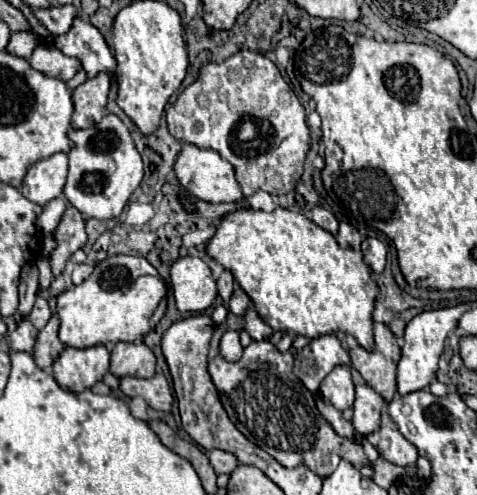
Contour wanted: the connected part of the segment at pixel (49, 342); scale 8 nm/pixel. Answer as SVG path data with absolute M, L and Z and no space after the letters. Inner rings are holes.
M52 316L50 322L40 330L38 340L36 340L34 360L36 360L38 368L44 372L52 372L52 362L64 350L64 344L58 338L58 328L60 328L60 320L58 320L58 316Z

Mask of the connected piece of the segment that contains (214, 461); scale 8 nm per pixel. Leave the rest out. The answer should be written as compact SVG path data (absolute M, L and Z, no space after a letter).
M210 450L208 458L210 458L210 464L216 474L230 474L240 464L234 454L224 452L224 450Z

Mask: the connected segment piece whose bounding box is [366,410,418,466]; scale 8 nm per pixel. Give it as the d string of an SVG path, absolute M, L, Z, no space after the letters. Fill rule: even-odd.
M388 412L382 414L382 426L378 432L366 436L380 456L396 466L414 466L418 460L418 450L400 434Z

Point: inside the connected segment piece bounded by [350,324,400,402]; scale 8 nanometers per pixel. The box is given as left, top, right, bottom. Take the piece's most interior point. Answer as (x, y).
(378, 368)

